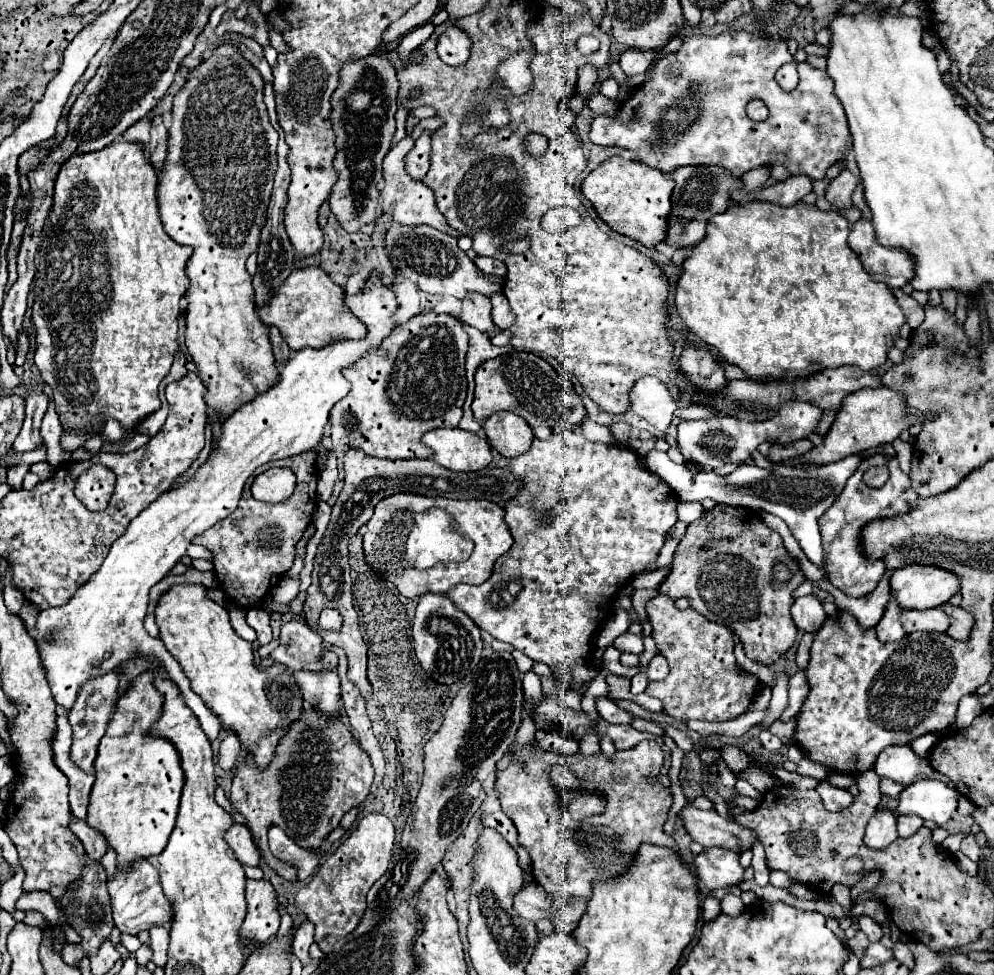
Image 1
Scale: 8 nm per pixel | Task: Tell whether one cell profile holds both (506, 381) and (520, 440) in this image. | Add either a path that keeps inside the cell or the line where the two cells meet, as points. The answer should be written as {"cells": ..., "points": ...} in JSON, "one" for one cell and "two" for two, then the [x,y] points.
{"cells":"two","points":[[482,422],[485,422],[495,413],[511,412],[522,417],[532,428]]}

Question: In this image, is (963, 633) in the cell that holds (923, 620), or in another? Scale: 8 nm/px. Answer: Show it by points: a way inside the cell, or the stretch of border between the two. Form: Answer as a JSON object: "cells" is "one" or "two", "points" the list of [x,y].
{"cells":"two","points":[[942,606],[942,608],[944,608],[945,610],[945,613],[948,614],[950,619],[949,628],[945,632]]}

